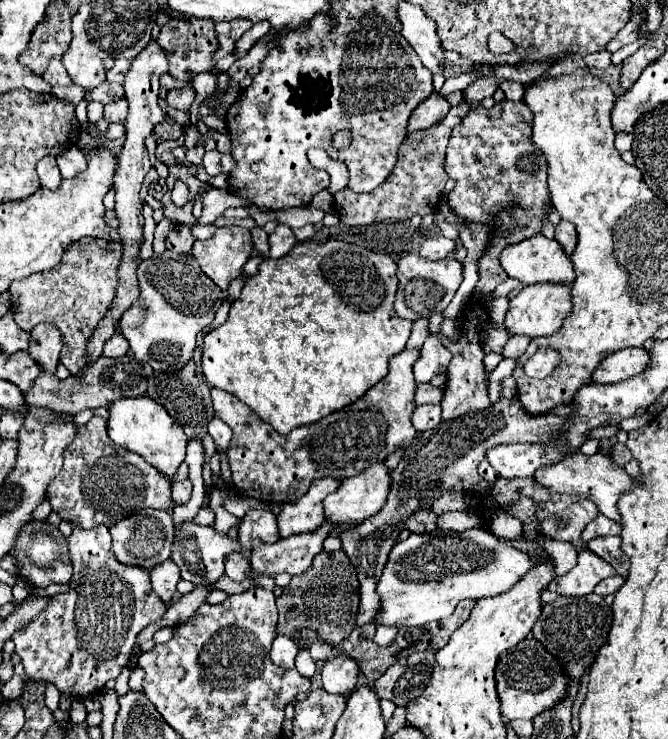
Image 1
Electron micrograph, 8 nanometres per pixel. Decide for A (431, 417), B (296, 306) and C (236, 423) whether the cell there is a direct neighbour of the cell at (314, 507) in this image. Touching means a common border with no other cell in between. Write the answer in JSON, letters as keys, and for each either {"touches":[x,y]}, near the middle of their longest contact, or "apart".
{"A":"apart","B":"apart","C":{"touches":[310,486]}}

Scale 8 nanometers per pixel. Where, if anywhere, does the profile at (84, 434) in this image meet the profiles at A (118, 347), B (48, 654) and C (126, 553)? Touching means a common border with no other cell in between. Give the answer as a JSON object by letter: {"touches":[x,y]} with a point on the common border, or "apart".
{"A":"apart","B":{"touches":[91,527]},"C":{"touches":[138,511]}}

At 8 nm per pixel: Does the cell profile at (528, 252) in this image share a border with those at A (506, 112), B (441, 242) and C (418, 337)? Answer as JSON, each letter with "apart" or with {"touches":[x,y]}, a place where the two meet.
{"A":{"touches":[509,245]},"B":"apart","C":"apart"}

